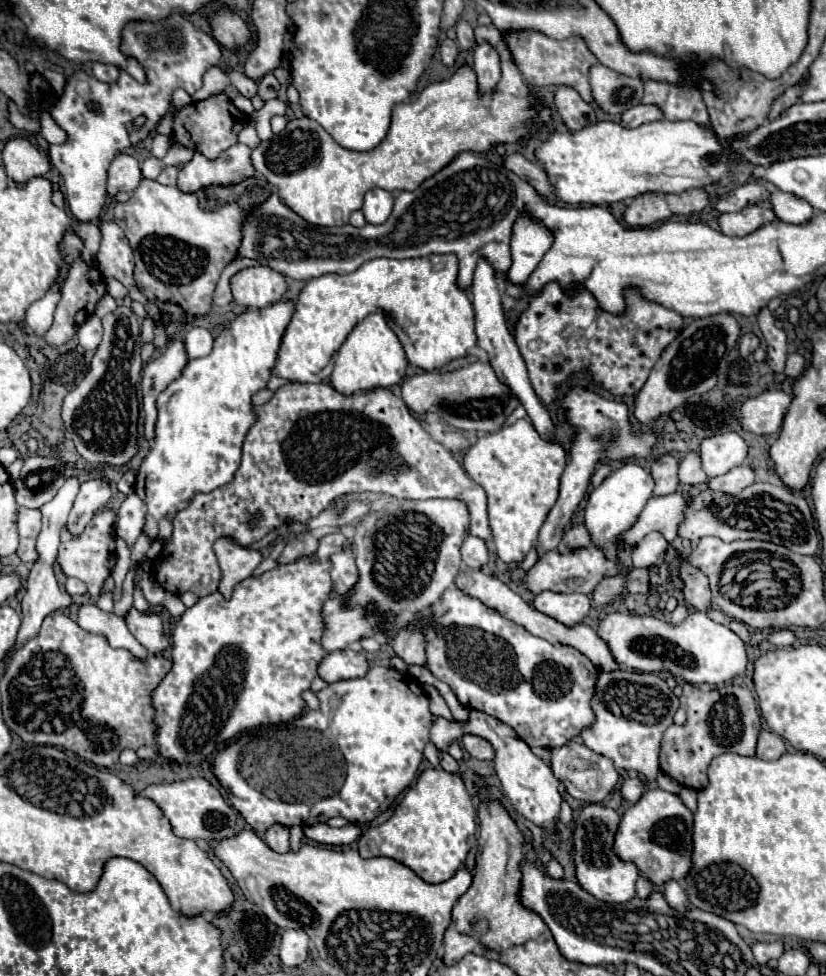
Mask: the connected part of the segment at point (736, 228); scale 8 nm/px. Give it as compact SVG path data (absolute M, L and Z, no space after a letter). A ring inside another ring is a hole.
M757 204L745 206L739 212L721 214L717 218L721 232L727 234L727 236L745 236L745 234L749 234L749 232L757 230L759 226L763 226L767 222L773 222L773 220L777 220L773 210L757 206Z

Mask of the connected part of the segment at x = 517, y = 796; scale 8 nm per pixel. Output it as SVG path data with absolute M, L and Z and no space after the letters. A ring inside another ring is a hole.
M469 710L469 720L465 720L465 722L435 718L433 728L431 728L431 742L439 750L449 750L449 746L455 740L459 740L463 734L481 736L493 746L493 750L495 750L495 760L493 760L495 772L497 772L501 786L503 786L507 798L511 800L513 808L519 814L523 814L527 820L555 830L553 822L559 816L559 806L561 806L561 796L557 792L557 778L553 776L551 768L531 752L527 742L523 738L519 738L517 732L509 724L505 724L499 718L489 716L481 710Z

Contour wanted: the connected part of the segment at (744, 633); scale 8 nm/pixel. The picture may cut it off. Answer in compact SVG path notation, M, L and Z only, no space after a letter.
M731 620L731 624L729 624L729 628L745 642L745 644L751 644L751 634L749 634L749 628L743 624L743 622L739 622L739 620Z

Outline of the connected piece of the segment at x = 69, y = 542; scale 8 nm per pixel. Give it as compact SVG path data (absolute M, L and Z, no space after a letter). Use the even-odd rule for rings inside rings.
M103 510L95 514L95 528L89 524L83 534L75 536L67 528L61 530L61 544L57 554L57 564L65 576L75 576L83 580L89 588L91 602L97 602L103 590L105 580L111 576L115 564L117 564L117 550L115 550L115 522L117 514L113 510Z

